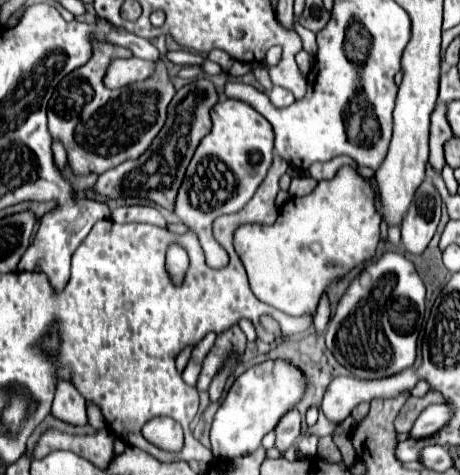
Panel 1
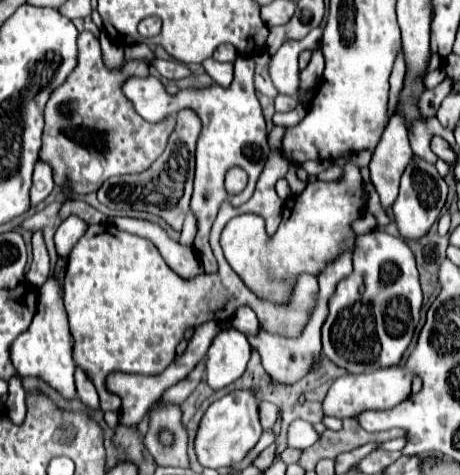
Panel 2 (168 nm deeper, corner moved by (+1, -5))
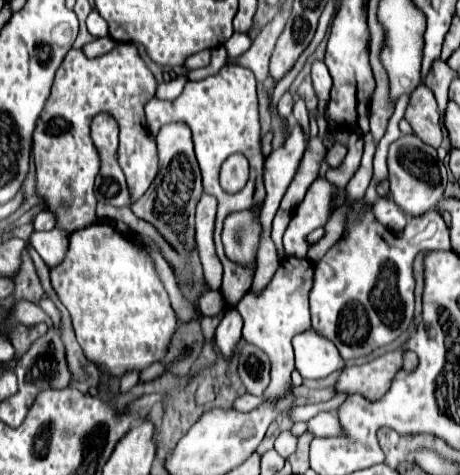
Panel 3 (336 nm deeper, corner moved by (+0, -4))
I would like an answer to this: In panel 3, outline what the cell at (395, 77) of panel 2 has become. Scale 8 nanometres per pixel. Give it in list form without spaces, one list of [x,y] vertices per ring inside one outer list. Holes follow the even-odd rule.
[[[373,56],[371,68],[373,68],[373,76],[375,76],[377,86],[375,86],[375,92],[373,92],[373,98],[371,98],[371,116],[369,116],[369,122],[371,122],[371,134],[373,134],[375,142],[379,142],[381,136],[385,134],[385,128],[387,128],[389,116],[393,112],[393,106],[389,102],[387,76],[385,76],[385,70],[383,70],[383,66],[381,66],[377,56]]]

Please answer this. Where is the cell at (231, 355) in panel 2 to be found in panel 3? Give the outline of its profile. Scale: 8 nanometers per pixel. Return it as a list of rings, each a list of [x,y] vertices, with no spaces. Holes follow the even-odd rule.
[[[227,308],[221,324],[215,330],[217,346],[221,348],[221,352],[225,352],[225,356],[233,354],[235,344],[241,340],[241,328],[243,328],[241,314],[235,308]]]

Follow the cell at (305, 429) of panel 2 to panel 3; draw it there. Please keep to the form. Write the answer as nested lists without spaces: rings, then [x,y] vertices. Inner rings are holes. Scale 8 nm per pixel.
[[[287,430],[287,432],[281,432],[279,438],[275,440],[275,450],[283,456],[283,458],[289,458],[297,448],[297,438]]]

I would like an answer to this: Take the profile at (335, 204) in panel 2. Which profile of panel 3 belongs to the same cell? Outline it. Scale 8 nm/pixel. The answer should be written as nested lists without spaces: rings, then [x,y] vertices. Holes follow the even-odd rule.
[[[315,180],[305,198],[297,204],[297,212],[293,214],[287,230],[285,230],[285,254],[295,258],[305,258],[309,250],[307,234],[315,228],[325,226],[331,216],[331,200],[335,194],[335,186],[327,180]]]

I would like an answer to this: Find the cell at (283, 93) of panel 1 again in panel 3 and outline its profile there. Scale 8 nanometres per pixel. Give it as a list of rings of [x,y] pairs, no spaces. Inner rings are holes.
[[[287,90],[287,92],[279,98],[279,104],[277,104],[279,116],[281,116],[281,118],[289,118],[289,116],[291,116],[291,110],[293,110],[293,104],[295,104],[293,94]]]

